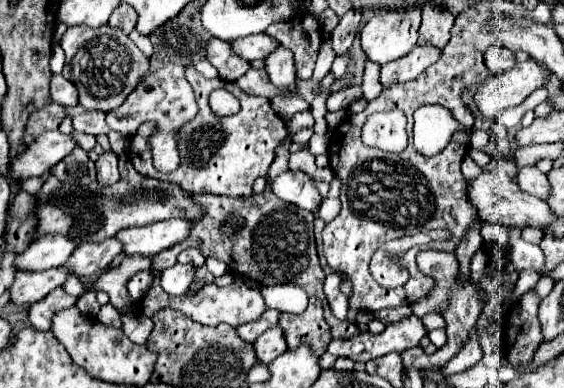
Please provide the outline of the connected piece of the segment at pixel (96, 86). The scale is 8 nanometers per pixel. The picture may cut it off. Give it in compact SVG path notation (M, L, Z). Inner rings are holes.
M85 25L69 27L61 37L61 47L65 51L63 77L71 81L79 91L79 105L87 111L115 111L125 103L127 95L137 87L137 83L149 73L149 59L135 47L135 43L119 29L103 25L91 29Z

